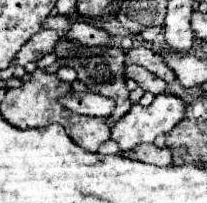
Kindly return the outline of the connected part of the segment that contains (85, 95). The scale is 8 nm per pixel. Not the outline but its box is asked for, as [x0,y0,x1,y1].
[58,90,114,118]

